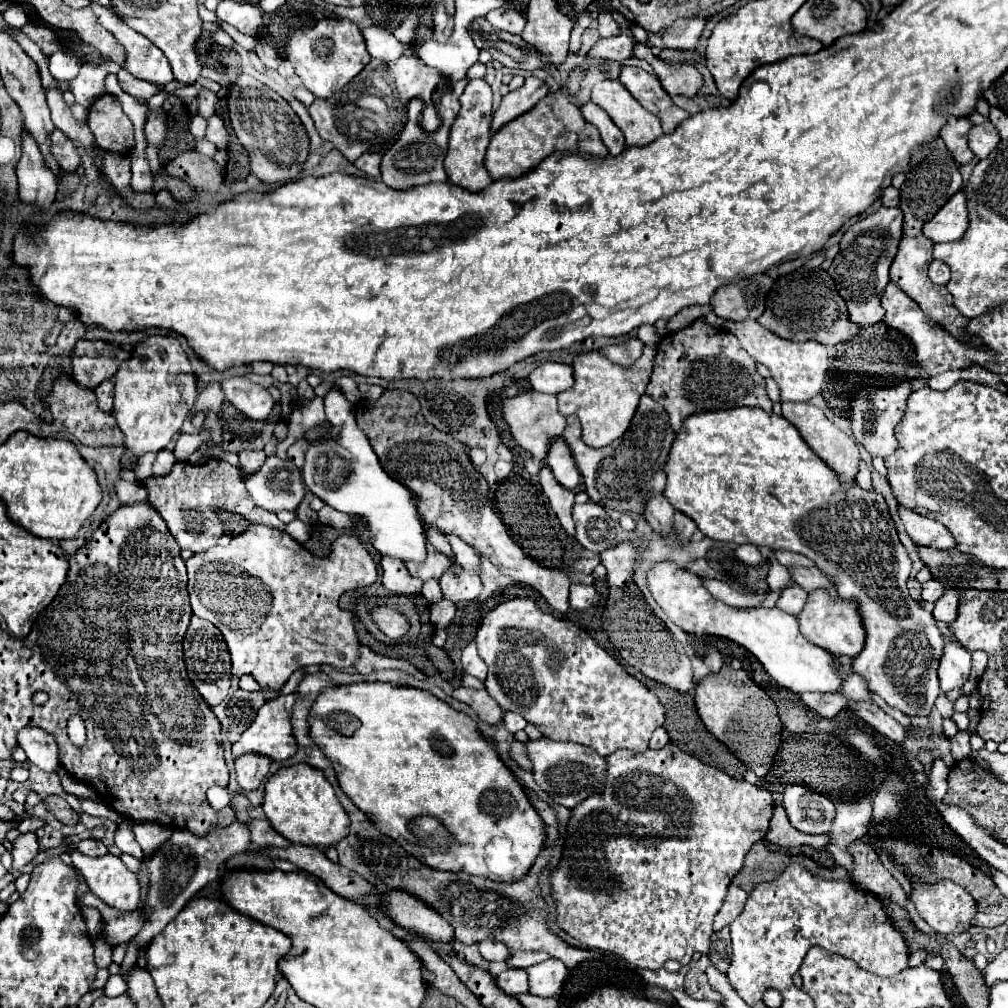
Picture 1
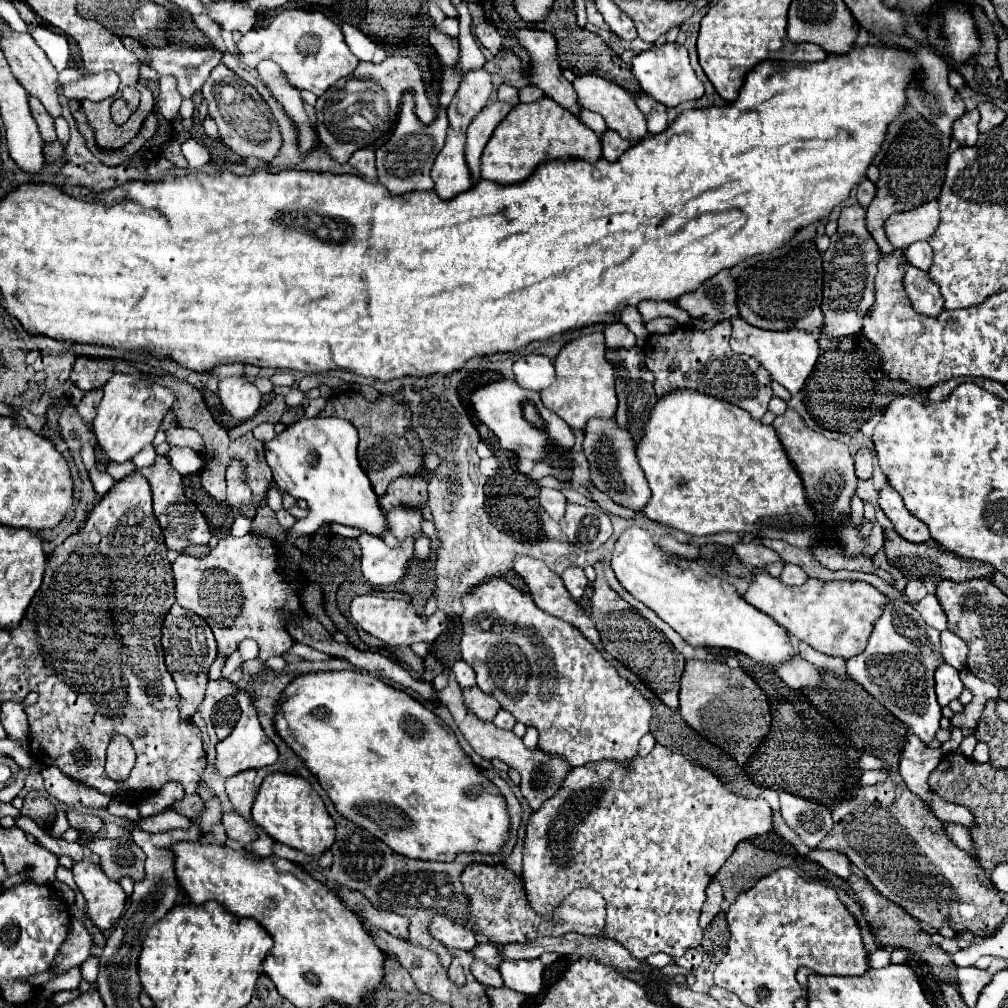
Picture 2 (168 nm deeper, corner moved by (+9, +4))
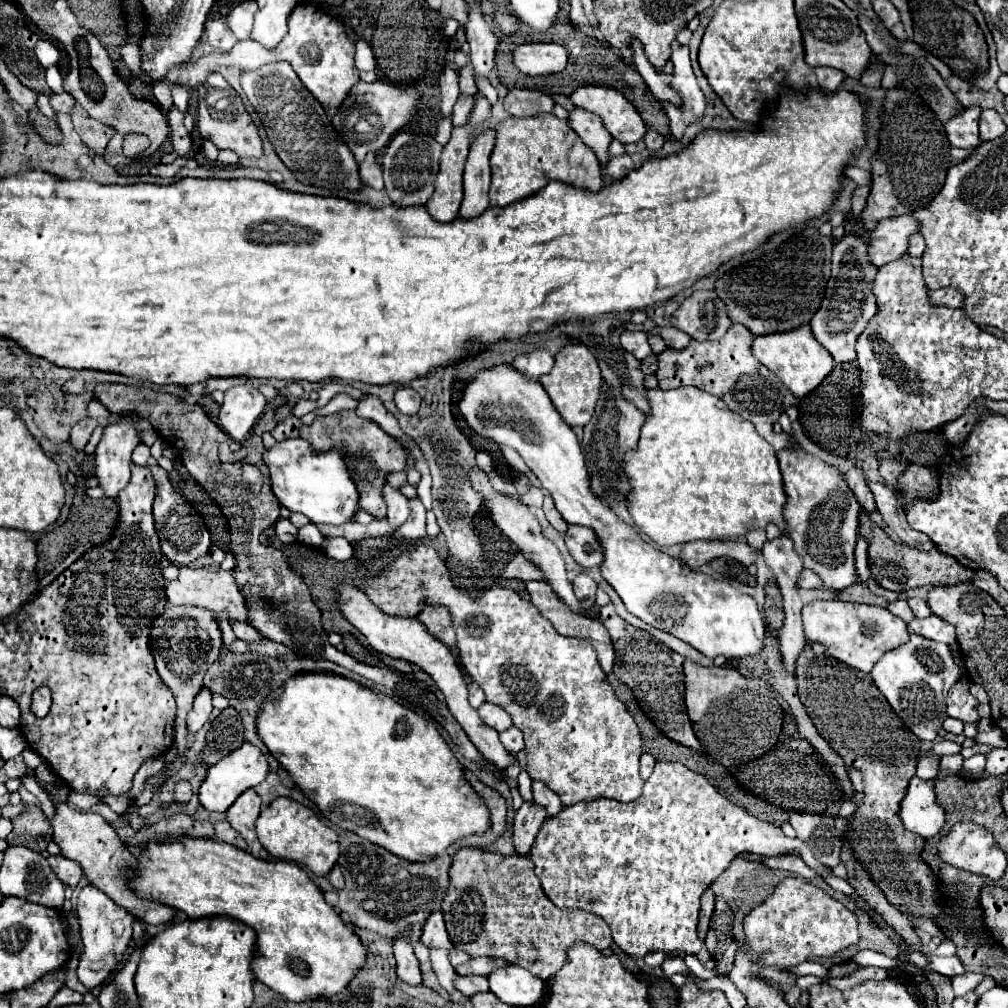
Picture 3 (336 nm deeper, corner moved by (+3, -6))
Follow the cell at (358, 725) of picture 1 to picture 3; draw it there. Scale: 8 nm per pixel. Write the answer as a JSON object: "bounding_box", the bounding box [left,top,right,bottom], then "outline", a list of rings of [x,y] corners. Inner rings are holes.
{"bounding_box":[255,672,489,862],"outline":[[[325,672],[297,674],[295,678],[283,682],[283,686],[271,692],[267,697],[267,702],[263,704],[263,710],[259,712],[259,720],[255,722],[255,730],[257,730],[259,738],[263,740],[263,744],[267,746],[267,750],[289,772],[295,786],[311,802],[315,802],[317,810],[327,820],[331,820],[333,824],[337,824],[343,830],[349,830],[349,832],[359,834],[361,838],[367,838],[373,844],[383,846],[385,850],[391,850],[393,854],[397,854],[397,856],[401,856],[401,858],[405,858],[409,862],[421,862],[421,860],[427,860],[427,858],[435,858],[435,856],[443,854],[445,848],[449,844],[453,844],[455,840],[459,840],[459,838],[463,838],[467,834],[483,834],[487,830],[487,826],[489,826],[489,810],[485,808],[481,796],[463,778],[463,772],[461,772],[461,766],[459,766],[457,758],[453,756],[447,742],[437,734],[435,726],[431,722],[427,722],[425,718],[421,718],[419,714],[403,708],[393,698],[389,698],[385,694],[375,694],[373,690],[361,686],[355,680],[349,680],[349,678],[337,676],[337,674],[325,674]]]}

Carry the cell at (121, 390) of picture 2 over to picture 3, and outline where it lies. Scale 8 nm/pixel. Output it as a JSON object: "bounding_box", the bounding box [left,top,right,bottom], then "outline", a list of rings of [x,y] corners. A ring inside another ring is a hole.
{"bounding_box":[95,416,139,498],"outline":[[[123,416],[121,422],[105,426],[103,440],[95,450],[95,478],[107,498],[117,498],[131,476],[131,452],[139,438],[129,418],[135,416]]]}

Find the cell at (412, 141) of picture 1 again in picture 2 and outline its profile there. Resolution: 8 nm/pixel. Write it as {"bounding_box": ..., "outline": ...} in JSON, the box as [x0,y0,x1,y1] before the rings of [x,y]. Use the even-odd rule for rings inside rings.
{"bounding_box":[375,92,447,194],"outline":[[[405,92],[395,132],[391,134],[389,142],[383,144],[375,152],[379,182],[393,194],[405,194],[405,192],[415,192],[415,190],[433,190],[435,182],[431,180],[429,172],[433,168],[437,154],[443,148],[445,132],[447,132],[447,110],[439,108],[437,118],[431,124],[421,124],[413,112],[413,92],[411,94]]]}

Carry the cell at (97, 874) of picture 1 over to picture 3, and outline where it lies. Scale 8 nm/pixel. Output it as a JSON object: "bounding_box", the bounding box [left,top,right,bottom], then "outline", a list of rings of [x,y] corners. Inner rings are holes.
{"bounding_box":[75,884,133,990],"outline":[[[91,884],[79,892],[75,914],[79,920],[79,932],[81,932],[81,940],[83,940],[83,954],[79,960],[77,976],[87,990],[93,990],[93,988],[101,986],[103,982],[107,982],[109,976],[123,962],[123,954],[129,948],[131,934],[133,934],[133,928],[131,928],[133,916]]]}

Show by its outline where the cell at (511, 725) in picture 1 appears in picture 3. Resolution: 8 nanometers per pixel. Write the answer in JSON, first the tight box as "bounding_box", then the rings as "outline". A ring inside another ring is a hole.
{"bounding_box":[499,726,525,756],"outline":[[[515,726],[507,728],[507,730],[501,732],[499,736],[501,736],[501,744],[505,746],[505,750],[507,750],[509,754],[513,754],[513,756],[517,756],[517,754],[525,748],[525,744],[523,744],[523,734],[521,734],[521,730],[515,728]]]}

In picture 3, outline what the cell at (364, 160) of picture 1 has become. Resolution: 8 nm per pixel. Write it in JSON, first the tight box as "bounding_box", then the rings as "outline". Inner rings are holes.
{"bounding_box":[359,152,383,190],"outline":[[[369,152],[365,156],[365,160],[359,164],[359,174],[363,184],[375,188],[375,190],[383,190],[383,178],[381,178],[381,166],[375,160],[375,154]]]}

